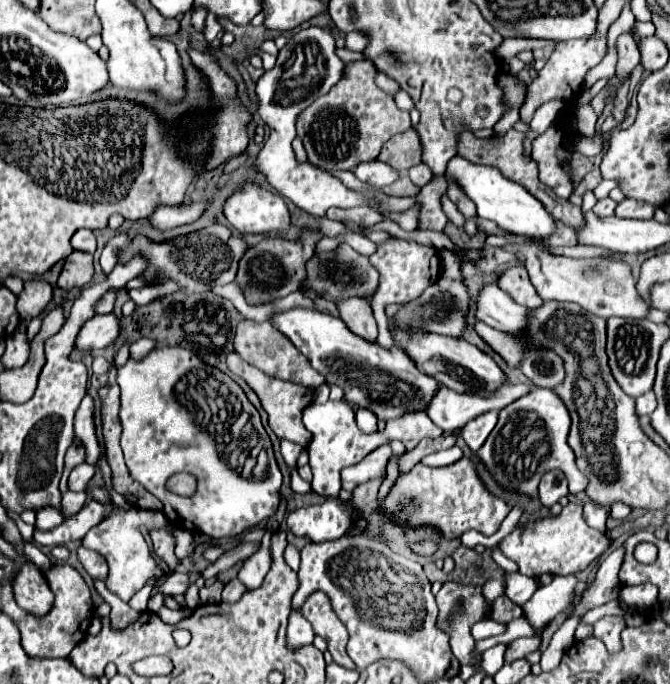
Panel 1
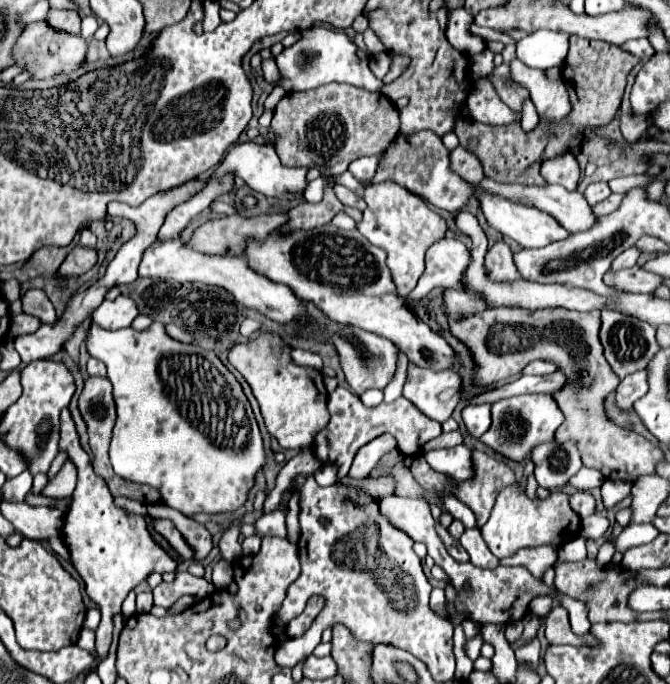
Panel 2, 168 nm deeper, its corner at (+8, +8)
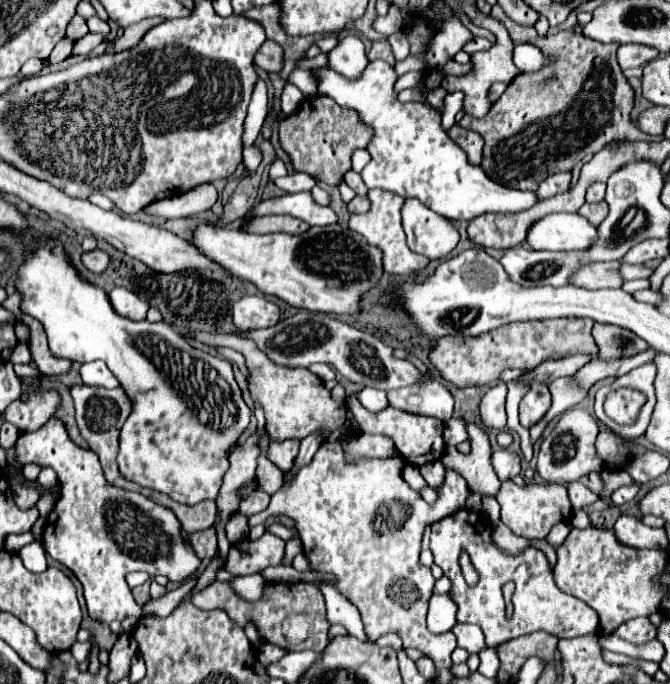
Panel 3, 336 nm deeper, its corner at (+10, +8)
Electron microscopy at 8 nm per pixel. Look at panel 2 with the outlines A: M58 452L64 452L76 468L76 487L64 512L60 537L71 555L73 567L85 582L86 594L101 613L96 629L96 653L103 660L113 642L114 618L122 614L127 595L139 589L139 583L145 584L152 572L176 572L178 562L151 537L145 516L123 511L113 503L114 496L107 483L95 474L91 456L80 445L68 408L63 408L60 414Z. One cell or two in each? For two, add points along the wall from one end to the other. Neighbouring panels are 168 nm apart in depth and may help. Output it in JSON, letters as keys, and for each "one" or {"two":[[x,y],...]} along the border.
{"A":"one"}

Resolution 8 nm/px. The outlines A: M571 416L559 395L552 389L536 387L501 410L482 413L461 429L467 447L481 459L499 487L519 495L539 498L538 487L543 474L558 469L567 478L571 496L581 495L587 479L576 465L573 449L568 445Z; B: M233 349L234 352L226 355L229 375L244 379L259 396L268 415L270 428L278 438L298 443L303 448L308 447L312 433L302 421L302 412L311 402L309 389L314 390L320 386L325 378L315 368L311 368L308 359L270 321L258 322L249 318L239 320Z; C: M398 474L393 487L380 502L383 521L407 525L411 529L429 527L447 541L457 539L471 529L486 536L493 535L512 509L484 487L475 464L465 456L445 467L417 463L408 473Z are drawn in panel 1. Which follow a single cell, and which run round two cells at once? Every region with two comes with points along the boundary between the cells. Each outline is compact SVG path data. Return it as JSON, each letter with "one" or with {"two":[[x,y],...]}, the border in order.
{"A":{"two":[[498,410],[496,423],[476,452]]},"B":{"two":[[233,352],[236,352],[245,361],[271,376],[300,384],[308,389]]},"C":"one"}

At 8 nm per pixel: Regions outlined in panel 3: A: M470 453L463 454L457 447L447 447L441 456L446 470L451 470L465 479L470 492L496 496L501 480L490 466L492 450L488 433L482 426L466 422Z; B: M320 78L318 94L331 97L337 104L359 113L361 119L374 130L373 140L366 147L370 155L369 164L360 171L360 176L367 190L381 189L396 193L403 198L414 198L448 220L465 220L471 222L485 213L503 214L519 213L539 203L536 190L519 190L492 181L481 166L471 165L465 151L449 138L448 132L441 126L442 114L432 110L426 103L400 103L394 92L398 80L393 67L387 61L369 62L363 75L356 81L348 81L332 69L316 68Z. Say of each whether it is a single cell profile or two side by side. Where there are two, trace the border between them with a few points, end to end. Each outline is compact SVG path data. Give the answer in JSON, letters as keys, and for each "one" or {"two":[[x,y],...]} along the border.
{"A":"one","B":"one"}

